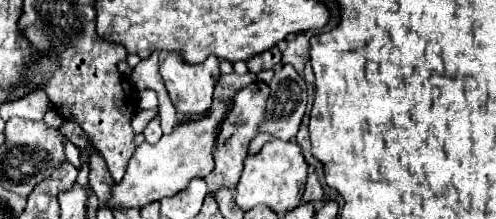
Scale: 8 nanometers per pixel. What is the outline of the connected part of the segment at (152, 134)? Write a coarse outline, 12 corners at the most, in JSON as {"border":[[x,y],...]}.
{"border":[[155,116],[145,128],[145,140],[155,144],[161,132],[161,120]]}

